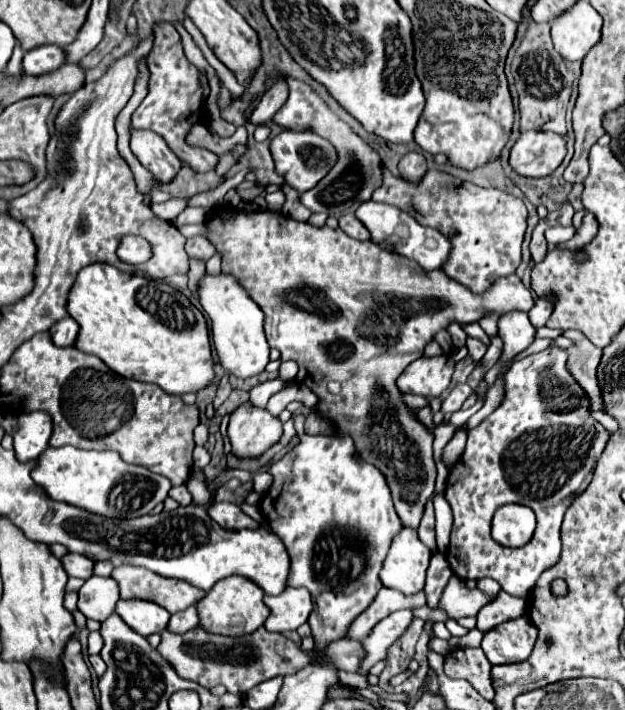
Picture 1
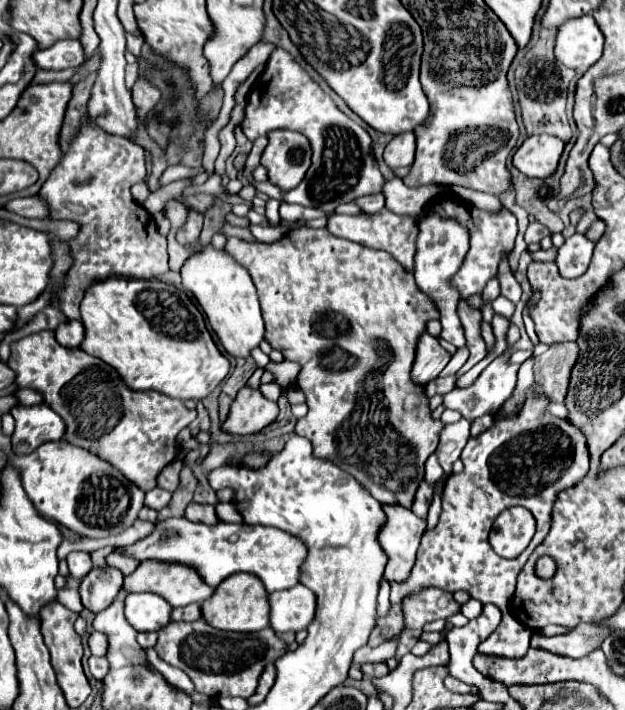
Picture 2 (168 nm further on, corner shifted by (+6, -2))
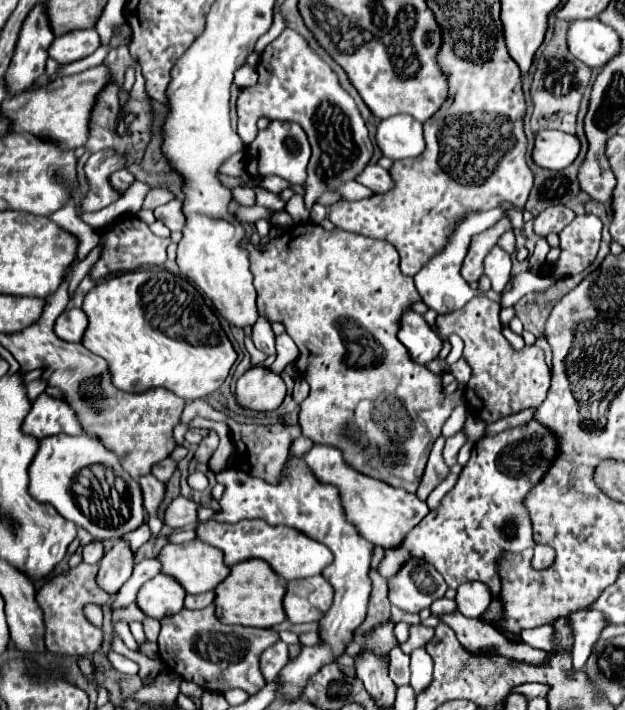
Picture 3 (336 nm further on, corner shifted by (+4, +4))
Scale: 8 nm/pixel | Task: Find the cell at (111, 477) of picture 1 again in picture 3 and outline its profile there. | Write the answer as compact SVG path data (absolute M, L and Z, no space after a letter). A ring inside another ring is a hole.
M51 435L39 441L39 451L29 465L29 495L37 503L49 503L57 513L75 525L83 527L97 539L119 539L121 535L137 529L145 521L145 507L141 499L139 483L123 471L115 453L107 451L93 435Z

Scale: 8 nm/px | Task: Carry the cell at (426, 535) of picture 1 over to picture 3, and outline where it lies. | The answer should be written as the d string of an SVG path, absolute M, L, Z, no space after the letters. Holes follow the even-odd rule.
M439 437L431 449L431 457L429 457L429 463L425 467L425 473L423 473L423 481L417 489L417 497L421 501L427 501L429 493L447 477L449 473L449 467L445 465L443 457L441 457L441 451L443 451L443 445L445 445L445 439Z

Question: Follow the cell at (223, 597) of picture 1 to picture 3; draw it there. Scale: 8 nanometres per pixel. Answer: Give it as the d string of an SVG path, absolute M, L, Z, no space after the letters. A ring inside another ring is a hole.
M249 559L231 567L231 573L219 587L215 587L215 615L227 625L247 625L271 629L283 623L283 591L285 581L271 571L271 567L261 559Z

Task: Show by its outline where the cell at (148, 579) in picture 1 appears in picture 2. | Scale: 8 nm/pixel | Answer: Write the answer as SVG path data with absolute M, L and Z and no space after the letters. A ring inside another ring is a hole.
M141 561L137 571L125 577L123 589L129 593L141 593L141 591L157 593L165 597L173 607L185 607L189 603L203 603L215 591L215 587L203 581L197 569L189 569L189 565L169 565L165 561Z

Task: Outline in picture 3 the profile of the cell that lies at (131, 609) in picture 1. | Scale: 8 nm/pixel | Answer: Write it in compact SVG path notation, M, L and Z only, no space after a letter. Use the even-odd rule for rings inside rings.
M159 573L155 579L149 579L137 593L139 609L153 619L163 619L175 615L183 609L185 591L175 579Z

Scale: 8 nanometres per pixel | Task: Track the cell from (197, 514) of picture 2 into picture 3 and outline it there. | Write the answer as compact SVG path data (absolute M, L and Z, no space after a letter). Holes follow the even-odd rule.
M177 497L167 507L163 523L169 525L169 527L173 527L173 529L189 527L189 525L197 523L197 509L199 509L199 503L187 499L187 497Z

